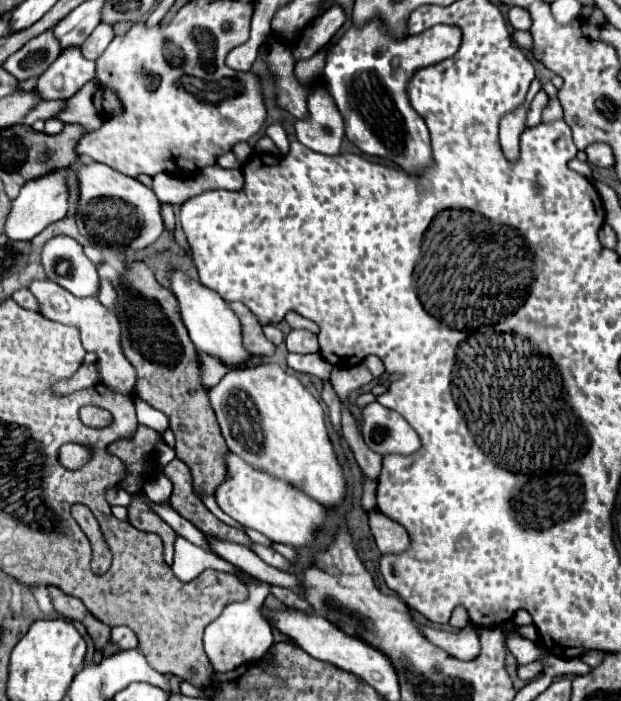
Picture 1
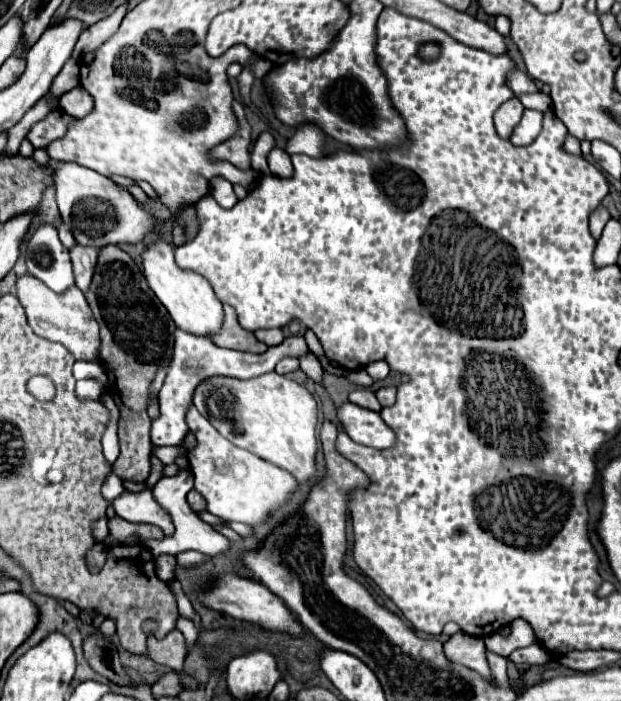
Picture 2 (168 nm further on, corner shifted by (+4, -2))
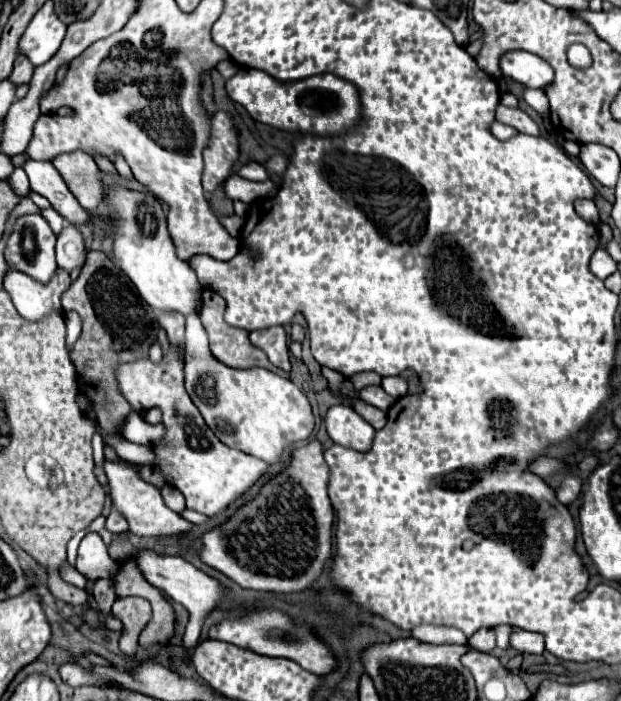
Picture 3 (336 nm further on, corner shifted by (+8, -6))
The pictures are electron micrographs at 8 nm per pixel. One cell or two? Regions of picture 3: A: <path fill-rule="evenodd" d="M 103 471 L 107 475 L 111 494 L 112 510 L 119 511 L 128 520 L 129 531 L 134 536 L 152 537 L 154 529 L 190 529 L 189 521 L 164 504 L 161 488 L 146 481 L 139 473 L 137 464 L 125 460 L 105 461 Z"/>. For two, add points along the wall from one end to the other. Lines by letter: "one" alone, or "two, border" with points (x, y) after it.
A: one

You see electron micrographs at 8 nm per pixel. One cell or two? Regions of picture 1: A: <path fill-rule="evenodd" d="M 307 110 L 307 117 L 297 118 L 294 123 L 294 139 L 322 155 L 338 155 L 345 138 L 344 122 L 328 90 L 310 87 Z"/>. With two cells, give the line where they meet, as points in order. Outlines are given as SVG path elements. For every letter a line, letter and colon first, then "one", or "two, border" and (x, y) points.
A: one

